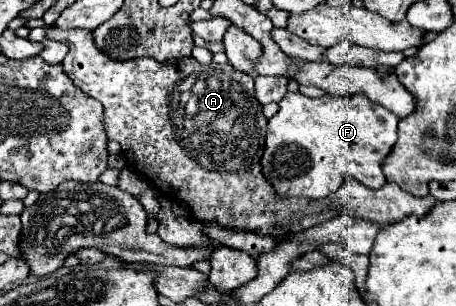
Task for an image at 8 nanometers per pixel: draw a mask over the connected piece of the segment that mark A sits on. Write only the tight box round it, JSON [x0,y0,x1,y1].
[46,27,436,239]

